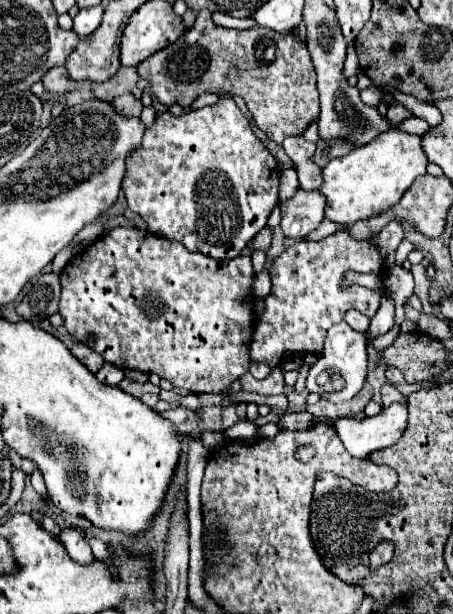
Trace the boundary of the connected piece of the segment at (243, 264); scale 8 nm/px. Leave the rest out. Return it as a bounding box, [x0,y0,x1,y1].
[60,228,256,394]

